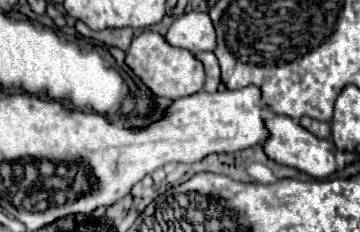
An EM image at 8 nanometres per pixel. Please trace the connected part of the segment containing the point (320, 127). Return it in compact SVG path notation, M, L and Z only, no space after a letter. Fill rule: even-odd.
M304 116L304 118L300 120L300 124L302 124L308 132L312 132L314 136L318 136L318 138L330 138L330 124L328 124L328 122L320 122L320 120L314 120L314 118Z

